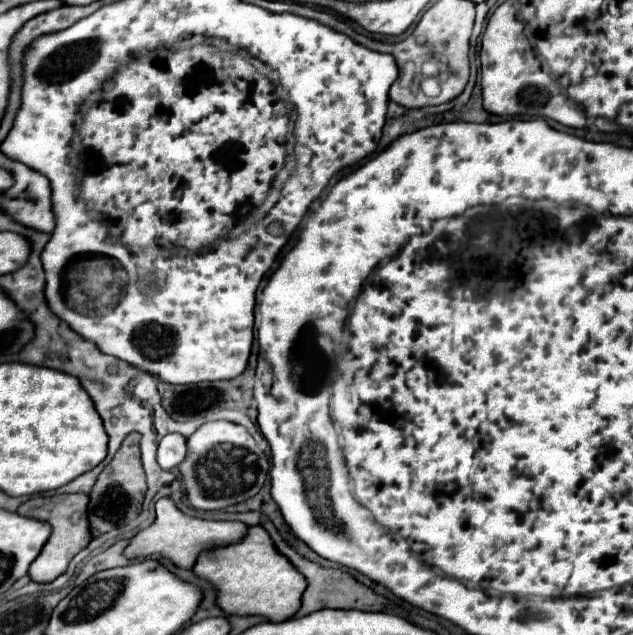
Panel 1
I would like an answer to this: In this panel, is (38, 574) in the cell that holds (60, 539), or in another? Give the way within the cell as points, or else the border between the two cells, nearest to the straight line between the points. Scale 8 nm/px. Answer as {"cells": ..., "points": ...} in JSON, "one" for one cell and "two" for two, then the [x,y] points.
{"cells":"one","points":[[52,557]]}

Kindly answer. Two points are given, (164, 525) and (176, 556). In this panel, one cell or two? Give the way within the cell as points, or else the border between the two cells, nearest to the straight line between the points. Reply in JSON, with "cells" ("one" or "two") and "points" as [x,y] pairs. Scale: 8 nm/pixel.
{"cells":"one","points":[[177,540]]}

